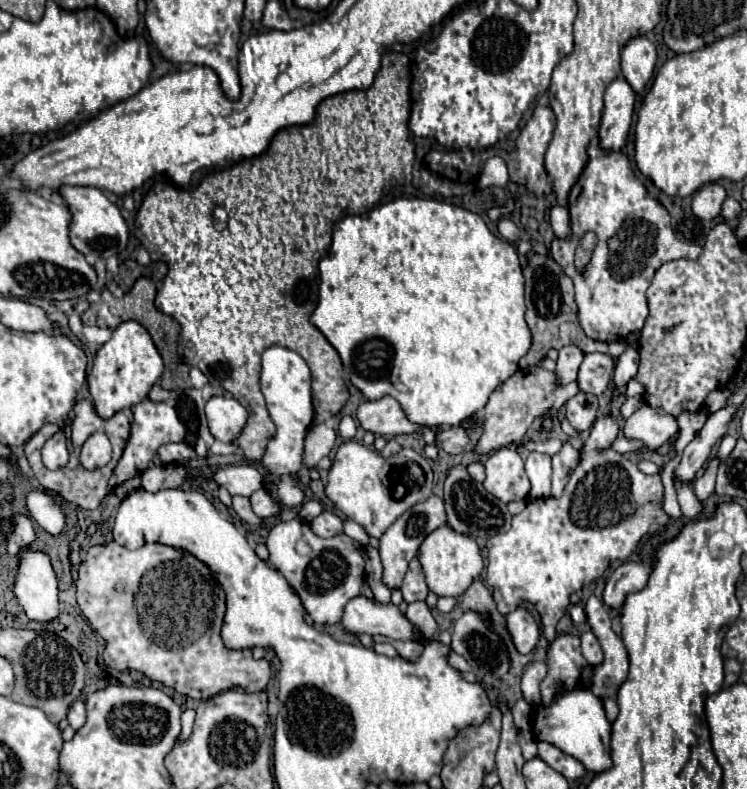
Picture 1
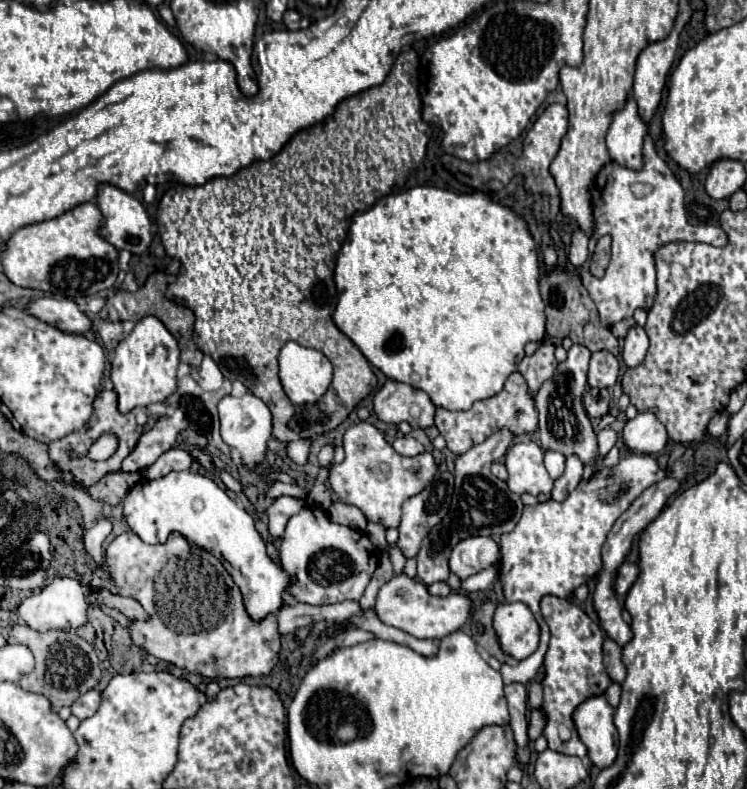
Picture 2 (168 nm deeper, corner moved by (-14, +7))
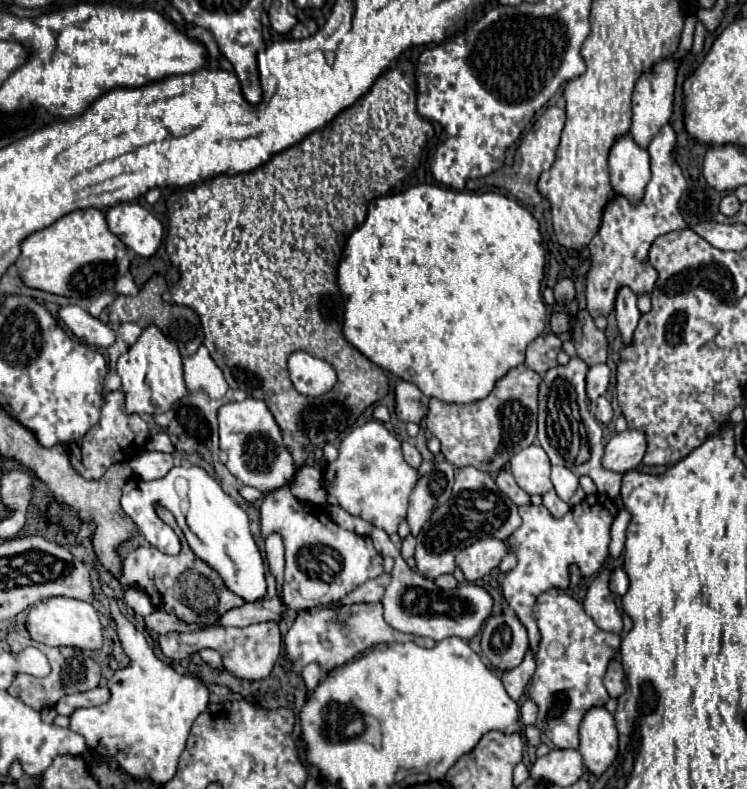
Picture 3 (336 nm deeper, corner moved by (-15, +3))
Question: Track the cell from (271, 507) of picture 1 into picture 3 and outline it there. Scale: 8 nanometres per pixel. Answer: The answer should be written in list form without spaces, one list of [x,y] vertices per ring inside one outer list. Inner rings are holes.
[[[271,533],[267,539],[265,539],[265,553],[267,553],[267,563],[269,563],[269,569],[271,573],[275,575],[277,579],[277,589],[281,593],[281,579],[283,579],[283,537],[279,533]]]

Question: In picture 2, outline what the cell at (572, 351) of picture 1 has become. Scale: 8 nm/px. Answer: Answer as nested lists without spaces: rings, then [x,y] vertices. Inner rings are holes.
[[[572,345],[572,349],[568,351],[568,359],[556,367],[550,381],[542,383],[542,387],[538,389],[534,399],[536,399],[536,409],[538,409],[538,417],[540,417],[538,433],[540,433],[542,449],[558,451],[566,457],[576,455],[584,465],[592,463],[594,473],[596,473],[598,469],[614,467],[620,459],[620,451],[618,451],[618,447],[612,447],[604,457],[600,457],[600,453],[598,453],[596,431],[594,431],[594,425],[582,405],[582,395],[588,389],[588,383],[586,383],[588,361],[590,361],[590,351],[584,345]]]

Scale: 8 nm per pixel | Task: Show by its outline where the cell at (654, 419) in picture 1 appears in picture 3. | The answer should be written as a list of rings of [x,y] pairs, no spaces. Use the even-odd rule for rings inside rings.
[[[625,429],[623,433],[615,433],[605,445],[603,467],[625,473],[635,469],[647,453],[647,435],[637,429]]]

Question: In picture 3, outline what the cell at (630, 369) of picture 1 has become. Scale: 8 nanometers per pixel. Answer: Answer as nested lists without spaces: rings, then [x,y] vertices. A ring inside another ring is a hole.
[[[623,287],[619,291],[619,295],[617,295],[615,317],[617,317],[617,325],[619,325],[619,331],[621,331],[623,343],[625,345],[633,343],[633,333],[637,329],[637,323],[639,323],[641,313],[637,311],[637,297],[627,287]]]

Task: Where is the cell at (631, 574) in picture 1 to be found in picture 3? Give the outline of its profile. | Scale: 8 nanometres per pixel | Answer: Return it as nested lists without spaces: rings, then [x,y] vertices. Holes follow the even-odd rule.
[[[615,567],[613,575],[611,575],[611,591],[615,595],[625,595],[627,587],[629,587],[629,577],[627,577],[625,569],[623,567]]]

